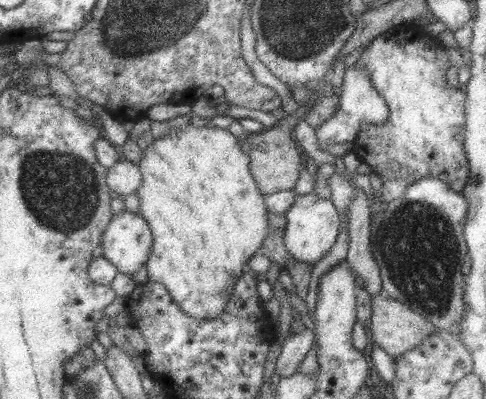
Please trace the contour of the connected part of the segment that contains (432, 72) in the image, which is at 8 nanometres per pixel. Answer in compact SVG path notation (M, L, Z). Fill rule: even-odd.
M390 30L372 41L372 46L364 50L354 65L363 66L367 70L373 86L388 105L388 120L384 120L382 124L362 122L356 138L356 146L364 150L360 152L360 158L382 179L379 200L388 204L404 197L406 187L422 177L443 180L454 192L461 192L470 172L464 147L467 96L463 90L459 91L447 83L446 70L452 66L448 47L439 41L435 44L416 44L415 39L400 40L398 36L394 38L394 30Z

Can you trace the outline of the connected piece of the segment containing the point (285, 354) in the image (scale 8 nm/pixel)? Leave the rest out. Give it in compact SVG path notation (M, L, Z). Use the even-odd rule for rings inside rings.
M307 327L286 337L275 366L275 372L280 378L298 372L300 363L306 358L306 353L312 348L315 340L315 329L308 329Z

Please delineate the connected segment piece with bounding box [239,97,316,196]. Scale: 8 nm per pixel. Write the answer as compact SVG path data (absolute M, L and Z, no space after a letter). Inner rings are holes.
M311 97L307 101L300 101L296 112L278 120L275 126L258 133L245 132L243 137L239 138L242 151L248 154L251 160L252 176L263 195L267 196L281 190L294 190L294 185L300 178L300 168L305 164L303 150L294 139L294 127L301 119L306 118L314 105L316 103Z

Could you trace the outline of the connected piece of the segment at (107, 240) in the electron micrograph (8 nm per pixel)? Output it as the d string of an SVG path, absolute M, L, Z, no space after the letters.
M128 210L115 214L104 231L103 257L112 261L119 272L133 274L148 260L153 234L141 213Z

